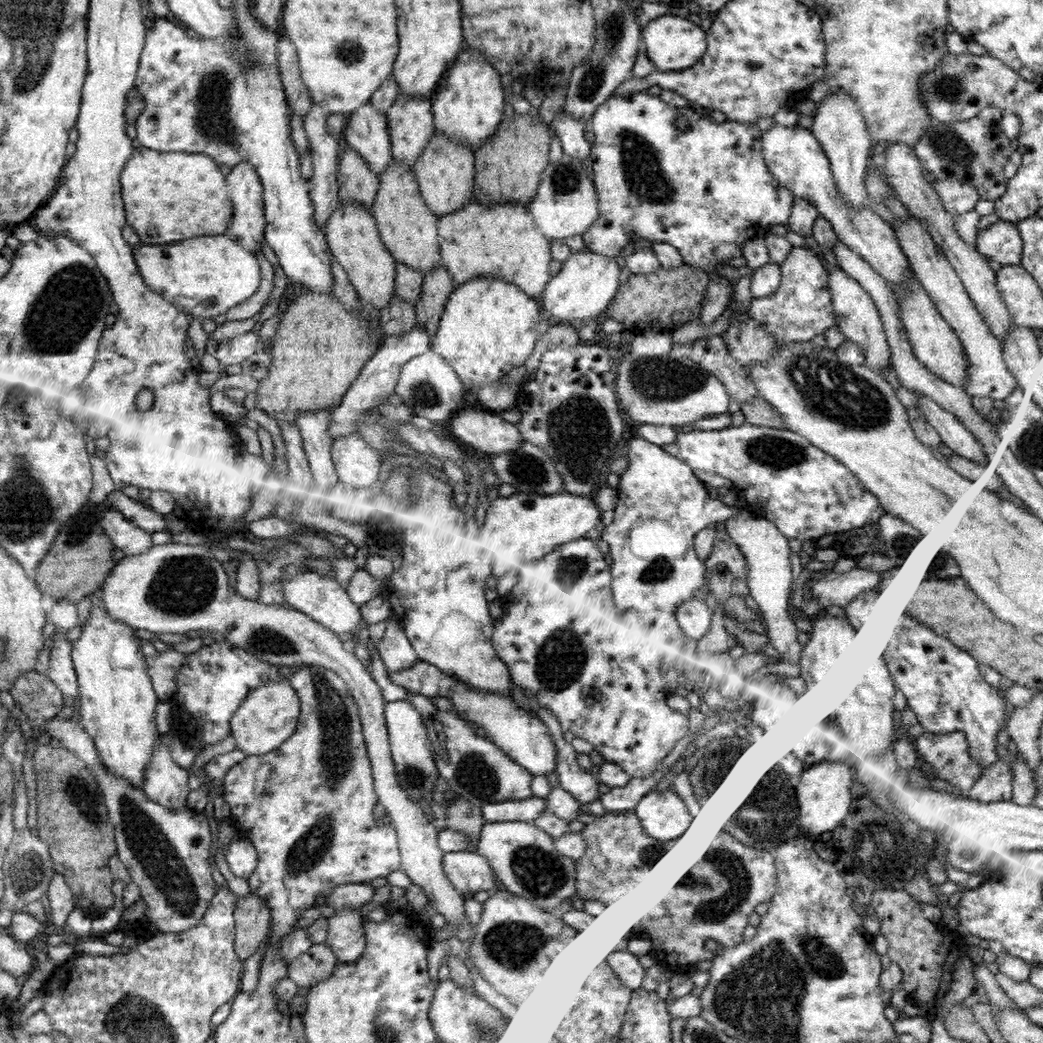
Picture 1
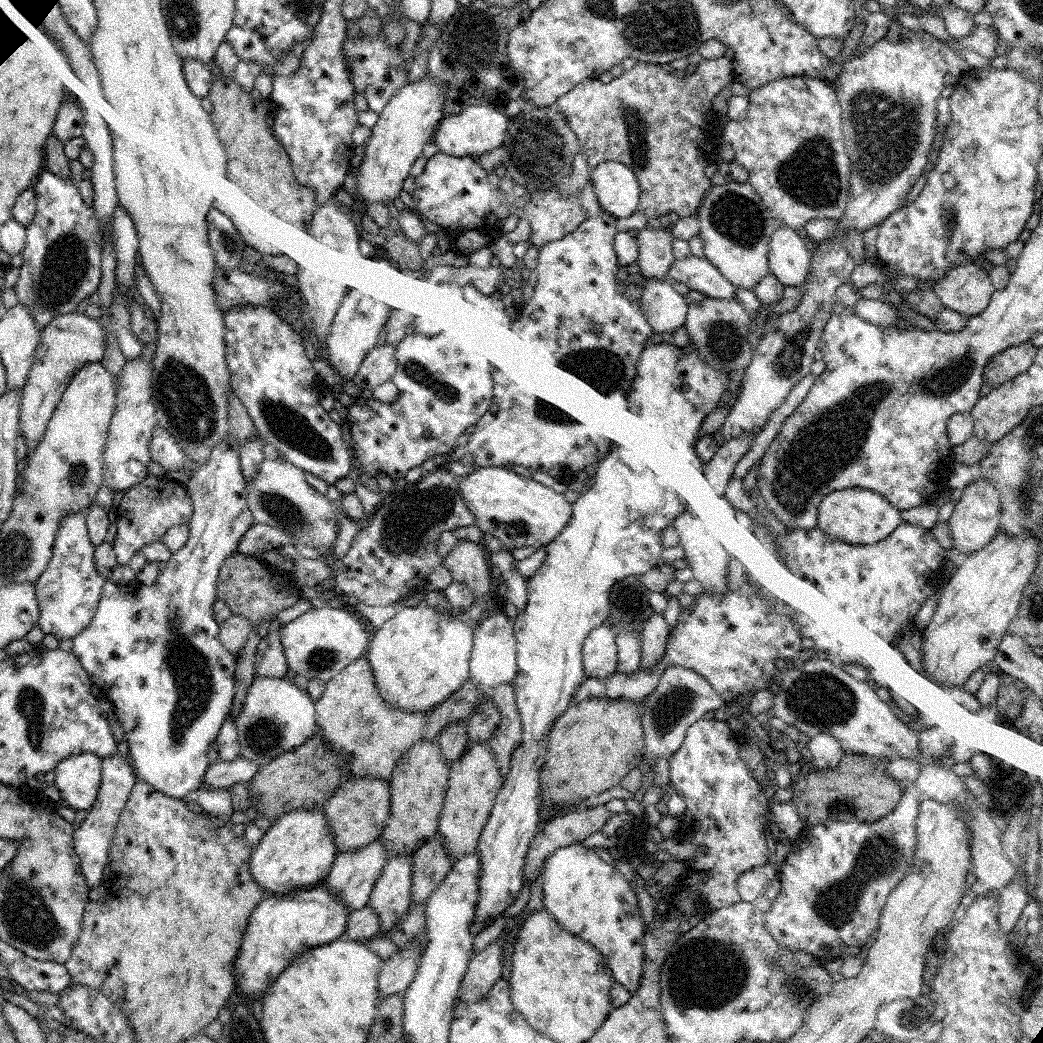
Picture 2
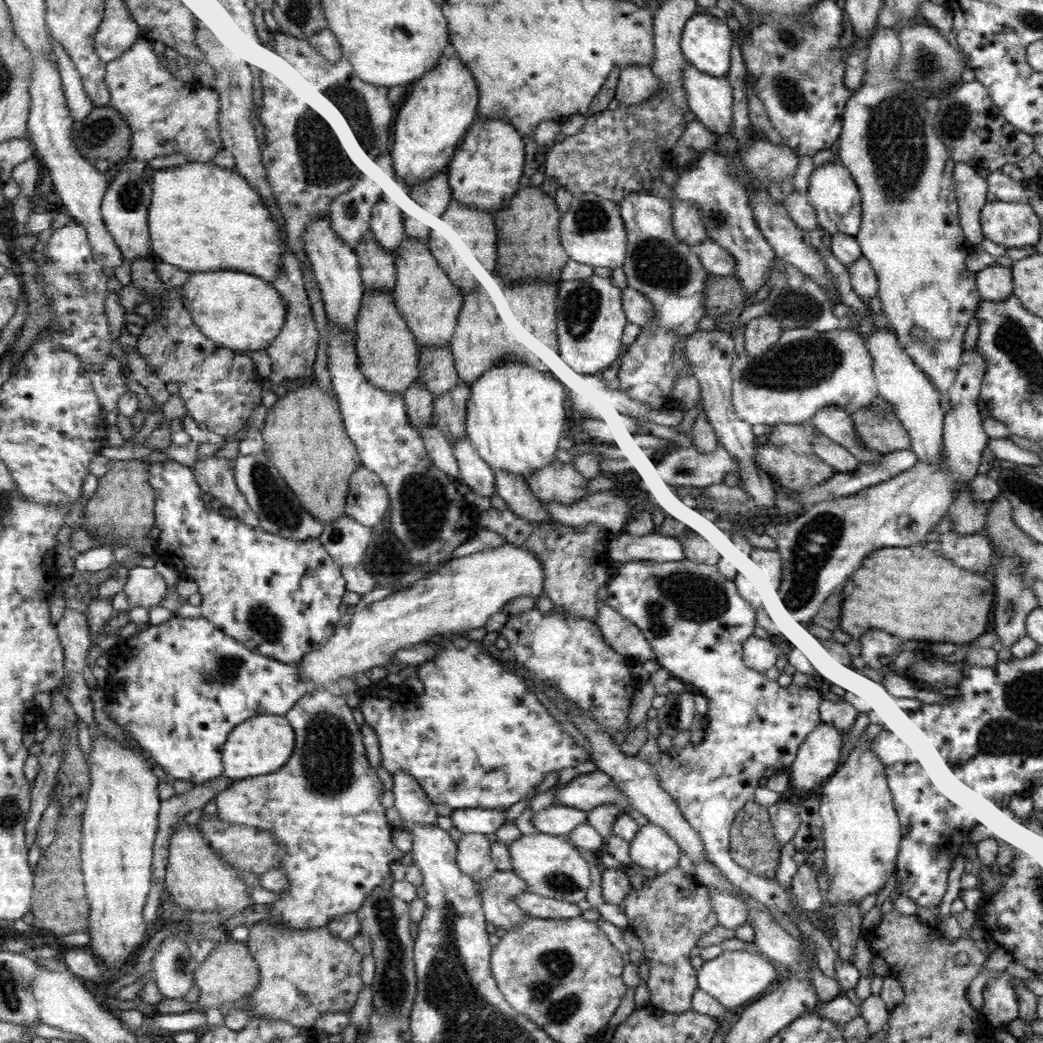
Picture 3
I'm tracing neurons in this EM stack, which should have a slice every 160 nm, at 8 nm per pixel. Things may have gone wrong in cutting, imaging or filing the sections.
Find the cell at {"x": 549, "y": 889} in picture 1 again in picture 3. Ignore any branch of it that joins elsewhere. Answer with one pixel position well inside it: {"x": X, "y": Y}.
{"x": 553, "y": 868}

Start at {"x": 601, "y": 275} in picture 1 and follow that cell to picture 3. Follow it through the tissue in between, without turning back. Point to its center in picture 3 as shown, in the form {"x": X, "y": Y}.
{"x": 591, "y": 311}

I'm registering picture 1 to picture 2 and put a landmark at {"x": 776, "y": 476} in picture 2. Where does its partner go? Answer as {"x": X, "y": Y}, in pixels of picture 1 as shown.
{"x": 352, "y": 704}

